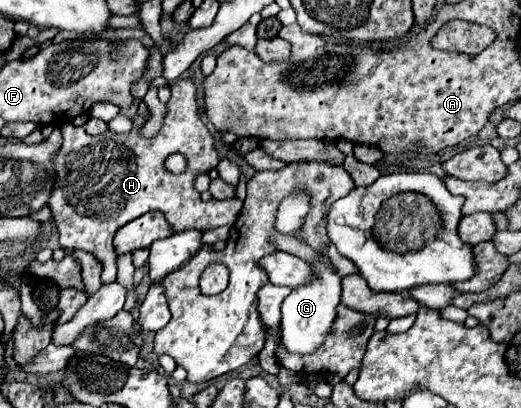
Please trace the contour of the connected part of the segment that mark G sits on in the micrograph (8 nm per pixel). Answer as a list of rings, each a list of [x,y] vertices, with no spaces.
[[[313,260],[311,270],[315,278],[307,284],[301,284],[291,290],[291,294],[283,300],[283,320],[281,320],[281,332],[283,332],[283,346],[291,354],[311,354],[315,352],[323,340],[327,338],[327,332],[335,320],[335,308],[339,306],[341,298],[341,284],[339,276],[329,268],[327,262]]]

